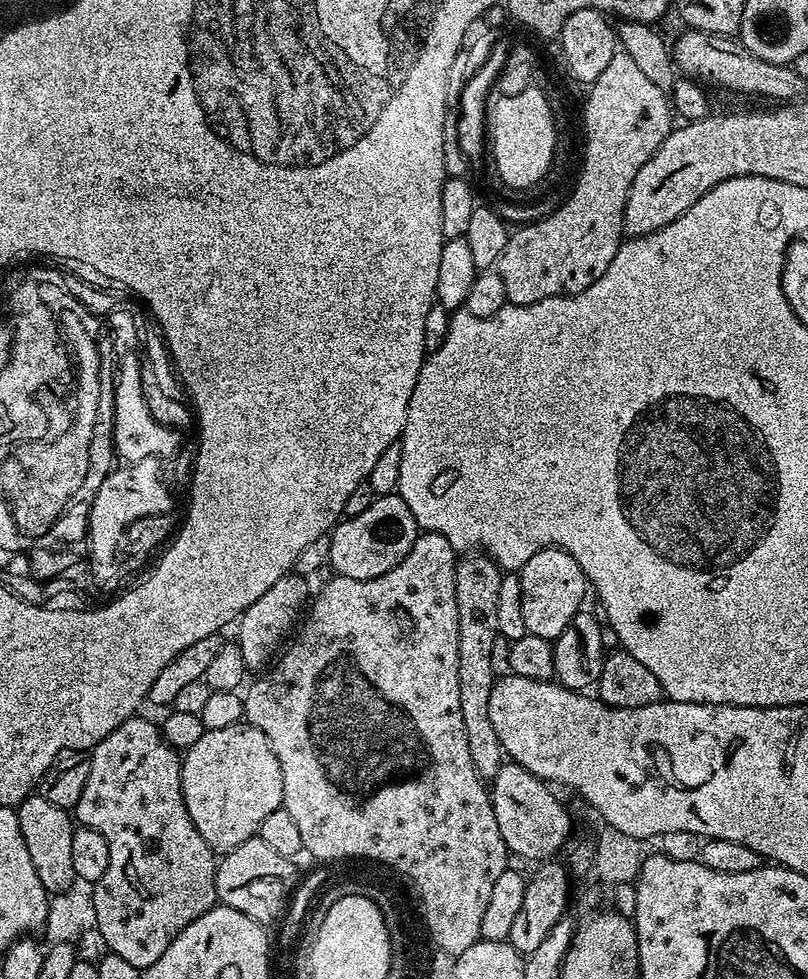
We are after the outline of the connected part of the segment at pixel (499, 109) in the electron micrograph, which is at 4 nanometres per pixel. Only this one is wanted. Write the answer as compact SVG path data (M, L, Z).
M523 92L515 94L510 100L493 99L486 109L488 121L488 139L490 141L490 160L494 172L508 188L532 188L553 167L553 158L549 155L552 149L551 121L548 118L548 104L544 104L539 92Z

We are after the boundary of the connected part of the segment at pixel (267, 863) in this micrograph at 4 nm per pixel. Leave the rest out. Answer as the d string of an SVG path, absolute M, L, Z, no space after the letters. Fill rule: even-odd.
M253 838L219 857L216 898L223 907L238 910L261 926L269 926L285 915L297 877L298 871L290 866L288 858L276 853L271 846L266 846L266 842Z

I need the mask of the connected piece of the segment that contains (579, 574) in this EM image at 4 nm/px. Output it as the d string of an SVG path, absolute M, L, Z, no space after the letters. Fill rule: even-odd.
M543 548L526 566L518 569L518 575L522 586L522 618L526 621L528 635L555 641L581 611L584 591L589 591L582 566L560 548Z

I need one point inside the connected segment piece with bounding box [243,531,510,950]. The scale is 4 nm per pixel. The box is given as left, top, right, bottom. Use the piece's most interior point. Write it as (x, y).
(362, 711)

